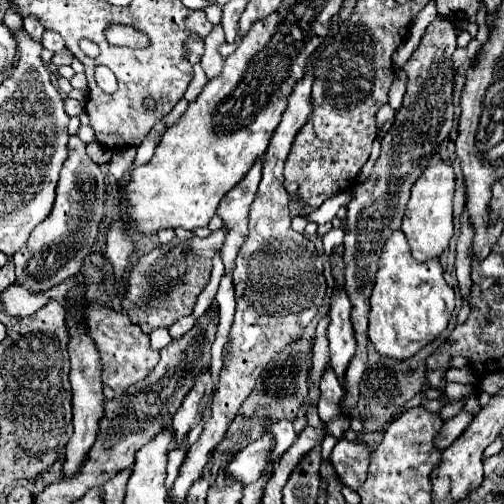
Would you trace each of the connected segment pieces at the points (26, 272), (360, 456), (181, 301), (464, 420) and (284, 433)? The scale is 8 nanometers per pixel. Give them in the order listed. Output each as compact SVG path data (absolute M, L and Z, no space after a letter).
M71 135L67 145L69 155L59 175L53 211L37 229L33 229L29 241L13 255L17 285L25 287L31 293L45 293L79 273L79 269L83 267L83 259L87 257L87 251L91 251L97 239L99 223L103 219L103 171L89 159L89 155L85 153L85 143L77 135Z
M339 439L337 441L331 453L331 463L337 475L341 477L341 483L349 485L351 489L361 487L367 475L367 455L369 451L359 439L355 441Z
M225 227L213 231L209 237L193 237L189 241L173 239L167 245L155 247L151 253L139 257L137 265L131 267L121 299L121 311L125 311L133 325L141 327L143 333L151 333L159 327L171 327L179 317L191 315L197 303L197 295L205 289L211 275L211 259L225 241Z
M461 411L459 415L455 415L455 417L451 417L449 421L445 421L445 425L443 425L443 429L439 431L439 435L437 435L437 447L441 447L441 449L445 449L445 447L449 447L457 437L461 437L461 433L469 427L469 423L473 421L473 413L469 413L469 411Z
M277 421L273 425L273 435L277 437L277 445L273 449L273 459L279 459L295 443L297 433L295 433L291 421Z

